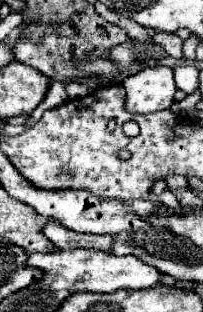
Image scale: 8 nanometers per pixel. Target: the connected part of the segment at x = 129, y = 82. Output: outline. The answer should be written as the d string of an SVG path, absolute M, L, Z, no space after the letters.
M144 67L140 73L122 81L126 89L126 109L130 113L156 113L174 103L176 83L170 67Z

